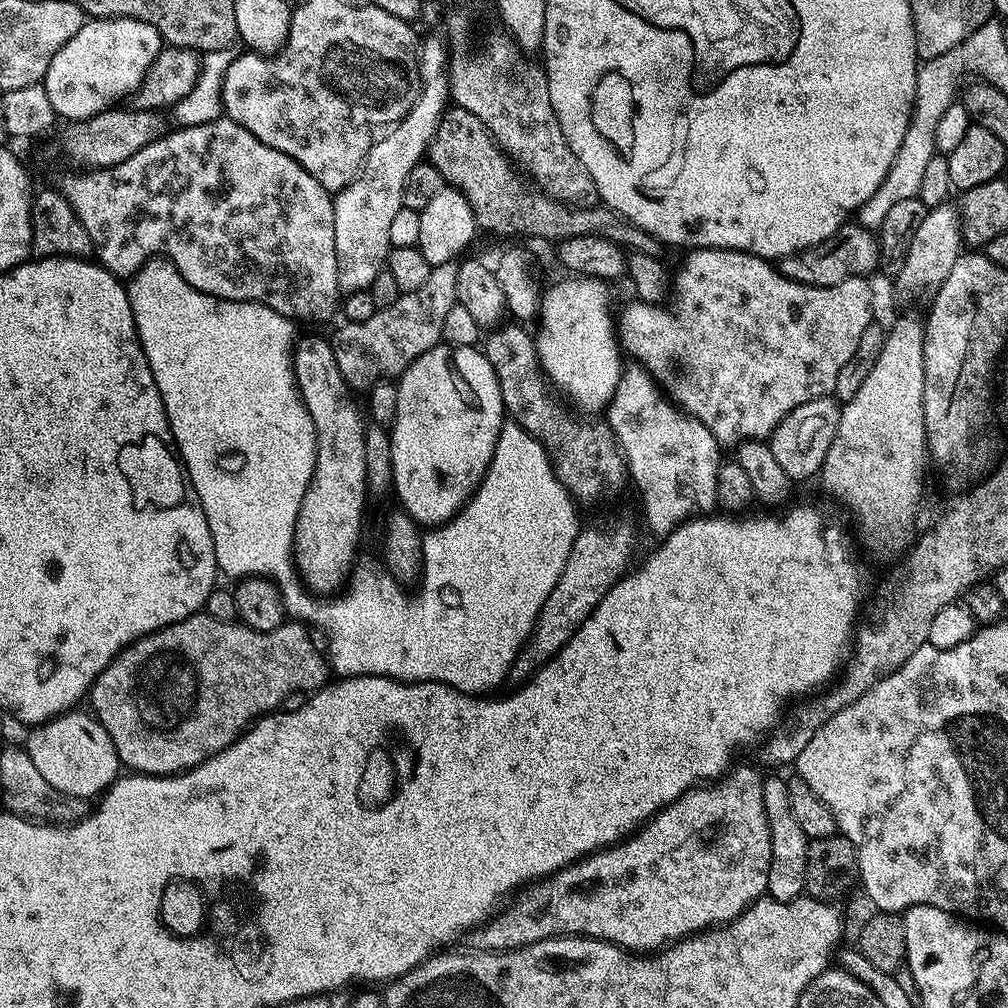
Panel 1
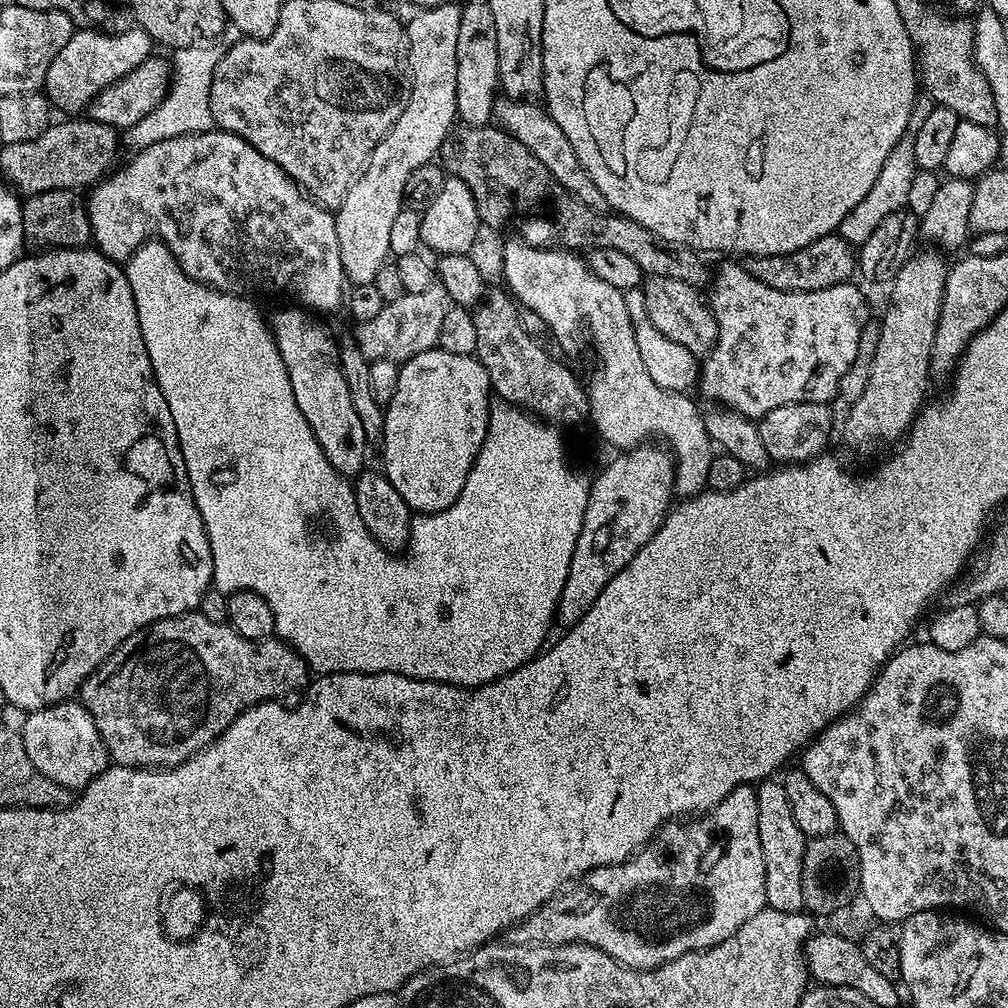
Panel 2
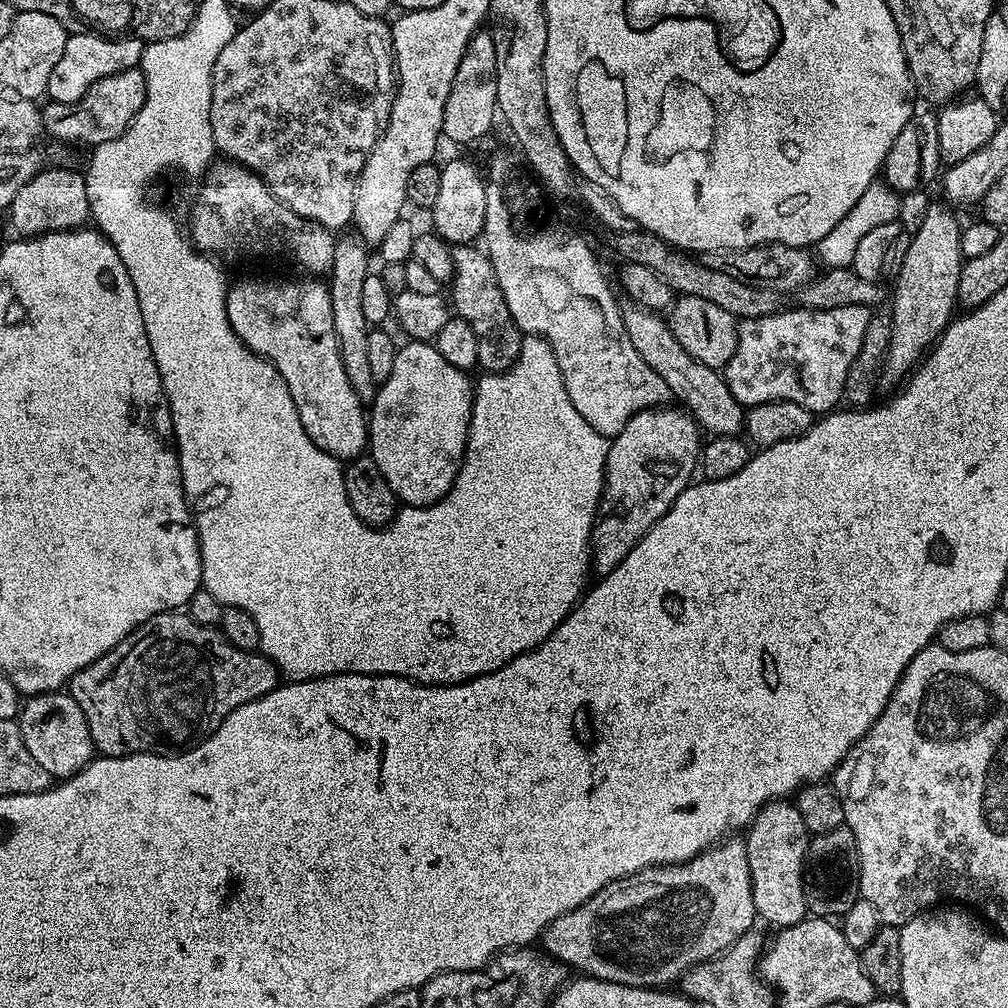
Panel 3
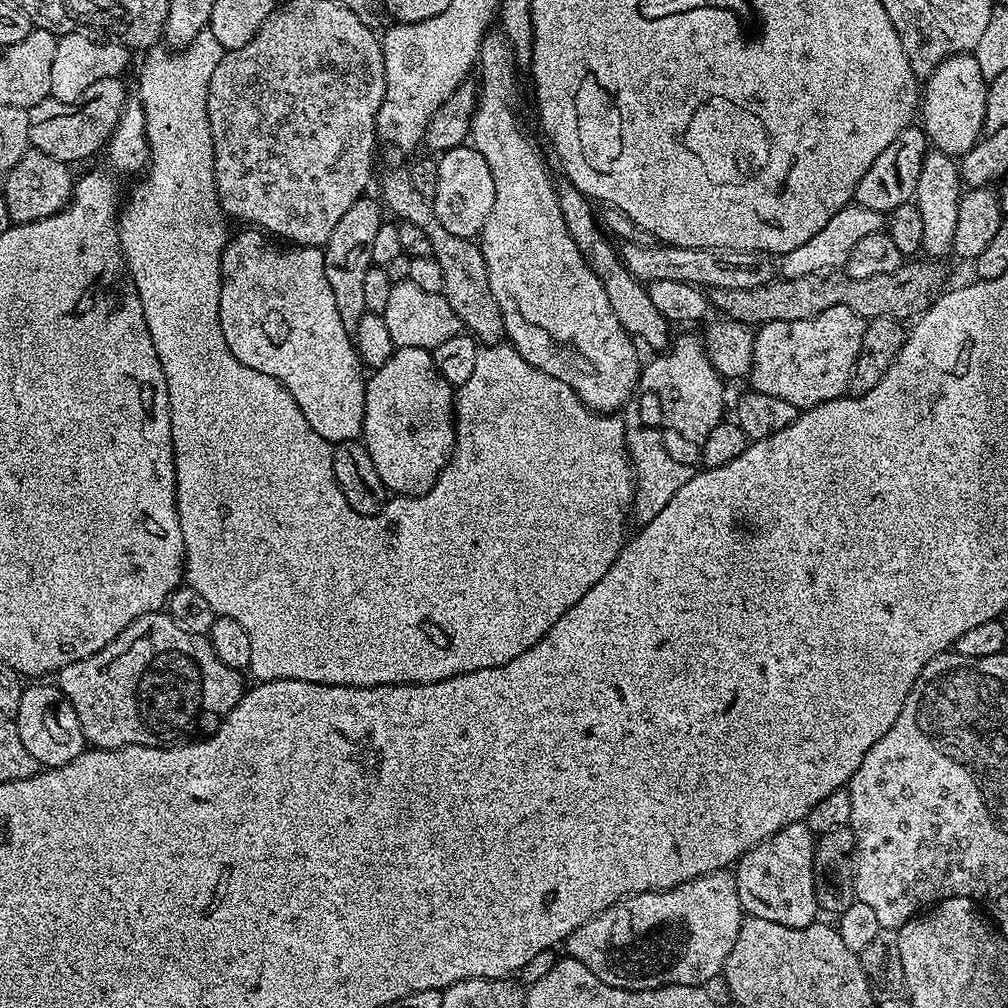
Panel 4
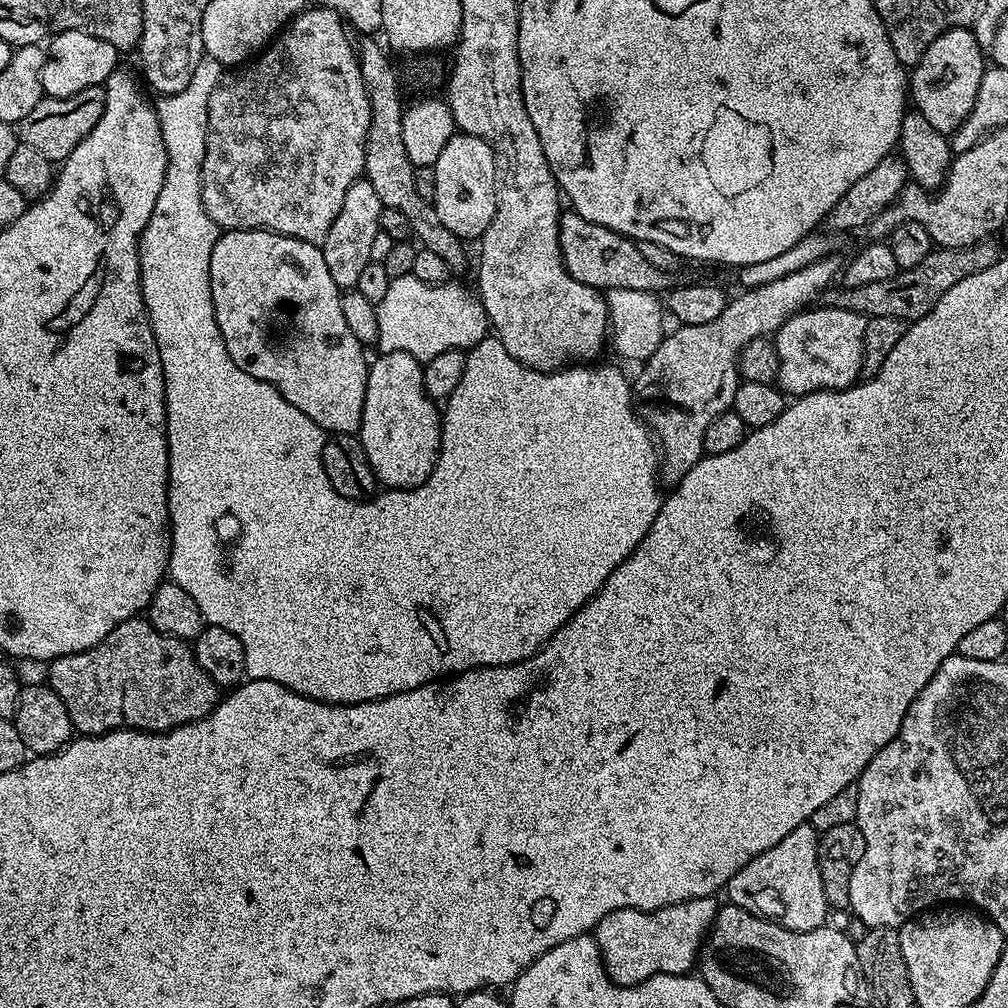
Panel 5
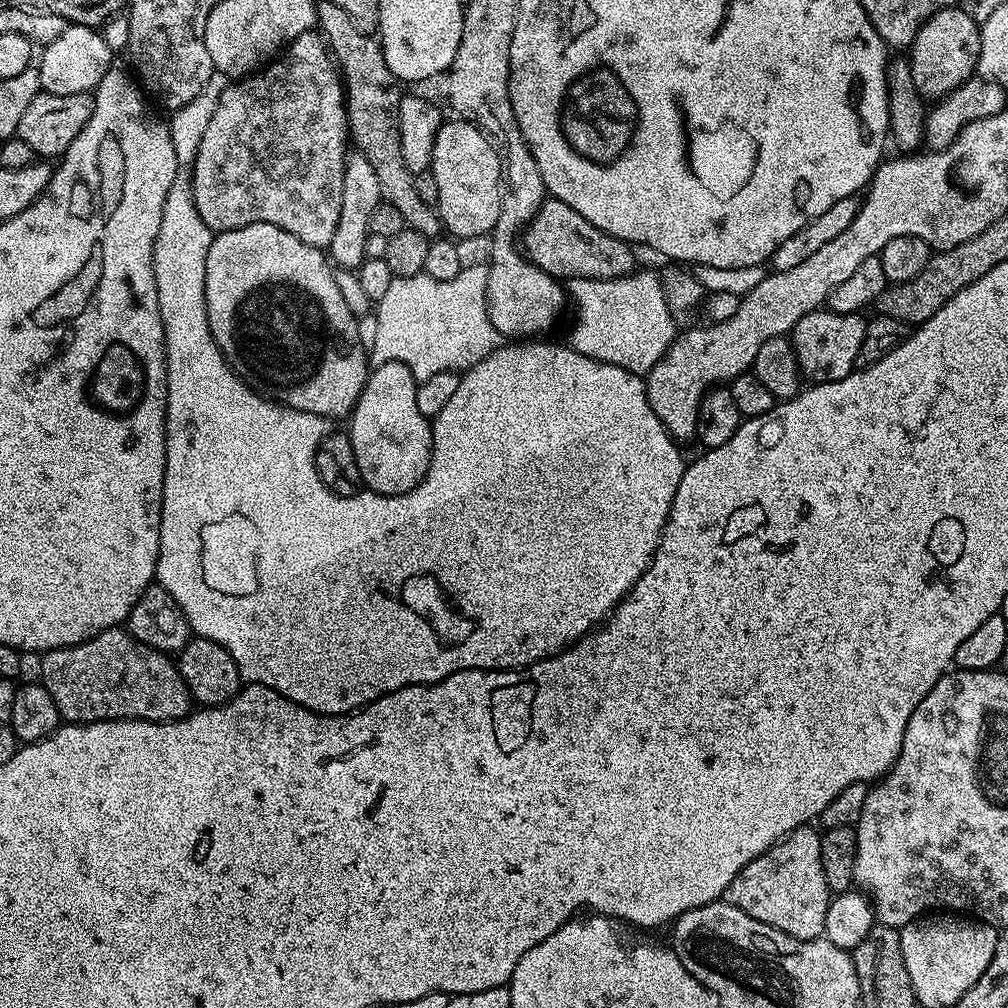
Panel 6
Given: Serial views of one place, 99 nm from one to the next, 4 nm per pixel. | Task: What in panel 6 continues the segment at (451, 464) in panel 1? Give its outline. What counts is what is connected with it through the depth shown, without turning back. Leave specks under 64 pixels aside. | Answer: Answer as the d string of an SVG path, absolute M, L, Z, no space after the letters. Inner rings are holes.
M402 362L376 364L369 371L362 394L350 413L352 425L346 428L354 458L358 462L361 485L367 491L377 492L380 496L397 496L414 490L422 482L432 461L432 426L429 417L418 410L418 381L410 374L410 366Z

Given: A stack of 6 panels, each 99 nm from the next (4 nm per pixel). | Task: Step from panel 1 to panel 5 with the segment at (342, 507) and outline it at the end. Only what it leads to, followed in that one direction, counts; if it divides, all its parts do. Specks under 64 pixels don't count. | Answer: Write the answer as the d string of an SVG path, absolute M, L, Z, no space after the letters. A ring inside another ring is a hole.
M233 228L225 231L216 239L214 254L210 254L210 286L214 302L214 318L218 322L222 342L230 354L230 358L234 358L234 366L246 370L246 374L250 374L254 378L275 386L282 394L282 398L286 398L286 402L290 402L290 406L298 406L298 410L302 410L302 414L306 414L306 418L310 418L319 428L323 428L325 433L359 433L370 360L369 357L364 357L365 345L360 344L358 338L354 338L354 334L350 334L350 326L346 326L346 318L342 314L342 302L340 301L342 290L336 285L334 278L330 278L330 269L326 267L326 258L317 245L263 228Z

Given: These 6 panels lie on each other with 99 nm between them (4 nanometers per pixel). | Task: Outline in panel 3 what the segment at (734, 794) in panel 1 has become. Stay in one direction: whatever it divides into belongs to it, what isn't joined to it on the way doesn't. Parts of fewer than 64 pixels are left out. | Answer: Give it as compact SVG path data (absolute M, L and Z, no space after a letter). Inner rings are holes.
M740 838L725 839L684 864L661 864L644 868L612 881L598 890L594 898L562 914L547 928L542 937L543 951L553 961L569 969L577 968L577 973L615 984L660 988L671 985L668 984L671 980L679 981L693 966L704 964L720 953L727 952L739 936L743 936L755 925L752 923L757 923L748 845L743 839L736 839Z

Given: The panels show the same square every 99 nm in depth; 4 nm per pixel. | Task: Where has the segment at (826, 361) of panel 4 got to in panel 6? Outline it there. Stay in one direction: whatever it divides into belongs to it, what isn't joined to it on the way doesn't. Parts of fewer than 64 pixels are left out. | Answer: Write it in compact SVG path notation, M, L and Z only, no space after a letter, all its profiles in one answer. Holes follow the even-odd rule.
M817 310L806 314L792 327L790 339L801 373L812 382L834 382L846 378L857 367L858 350L866 334L866 320L863 315L851 312L838 314Z

